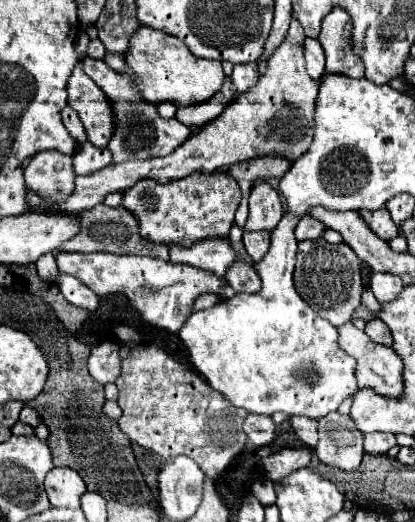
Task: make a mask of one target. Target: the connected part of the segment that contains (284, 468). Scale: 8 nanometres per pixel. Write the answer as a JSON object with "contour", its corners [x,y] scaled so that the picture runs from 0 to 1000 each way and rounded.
{"contour":[[[725,858],[725,862],[677,862],[667,870],[653,870],[639,881],[639,904],[643,916],[658,923],[672,923],[692,908],[735,897],[749,885],[749,858]]]}

